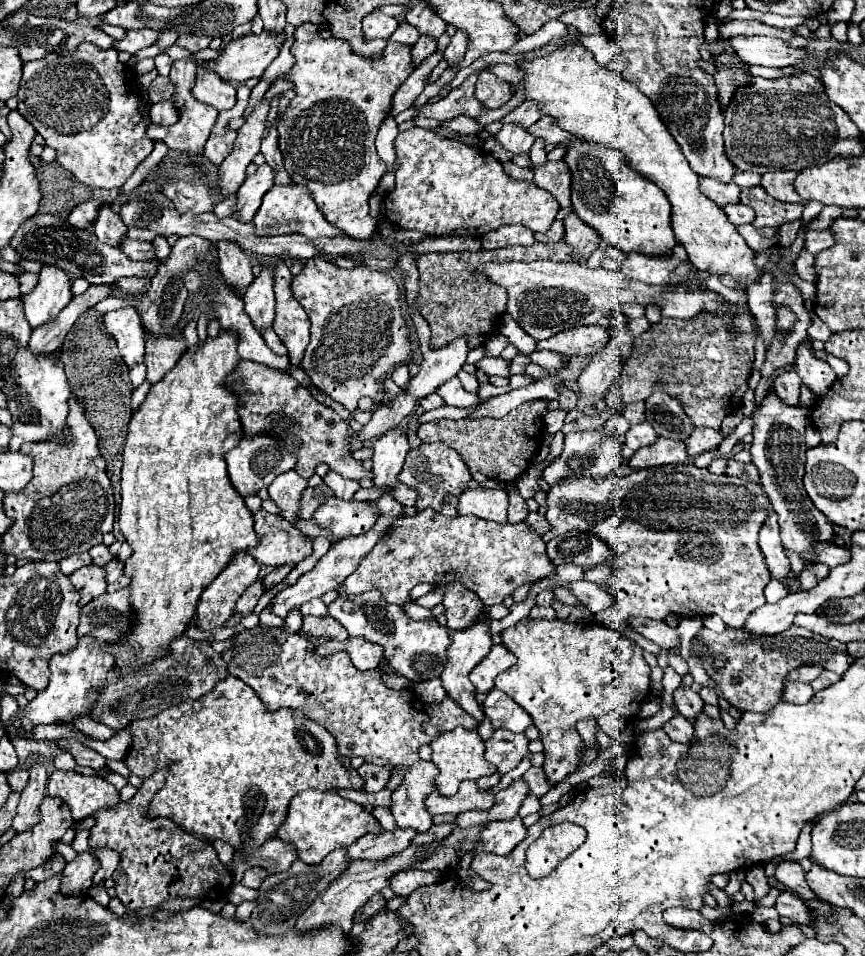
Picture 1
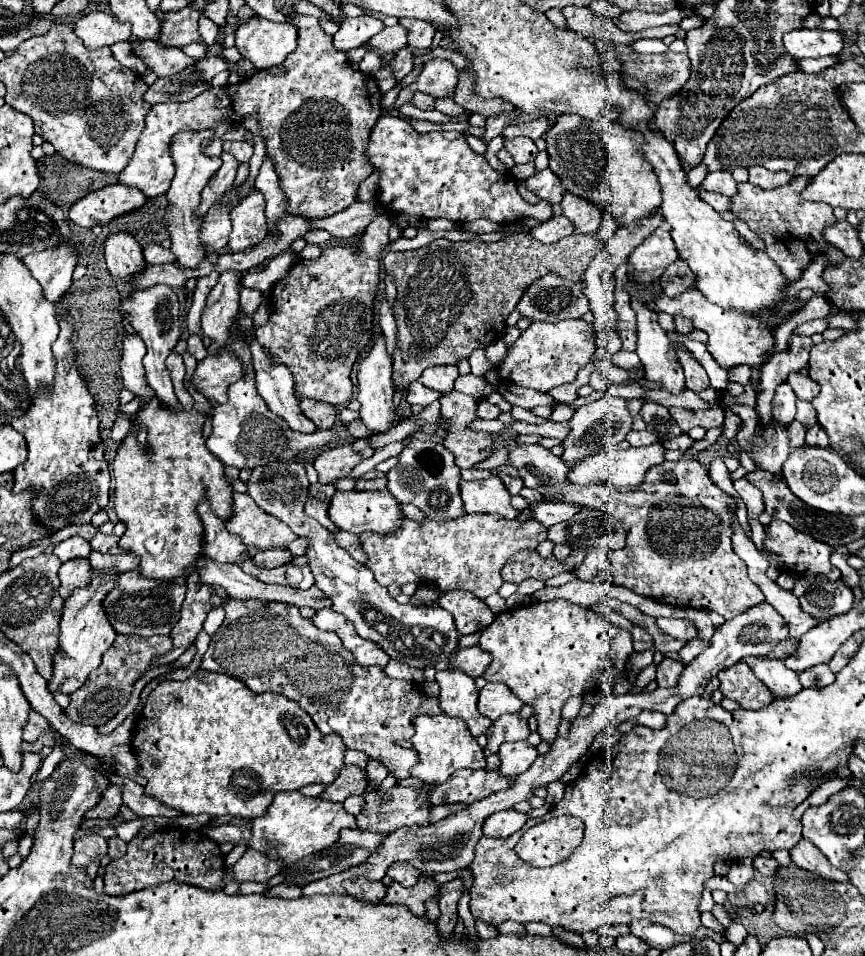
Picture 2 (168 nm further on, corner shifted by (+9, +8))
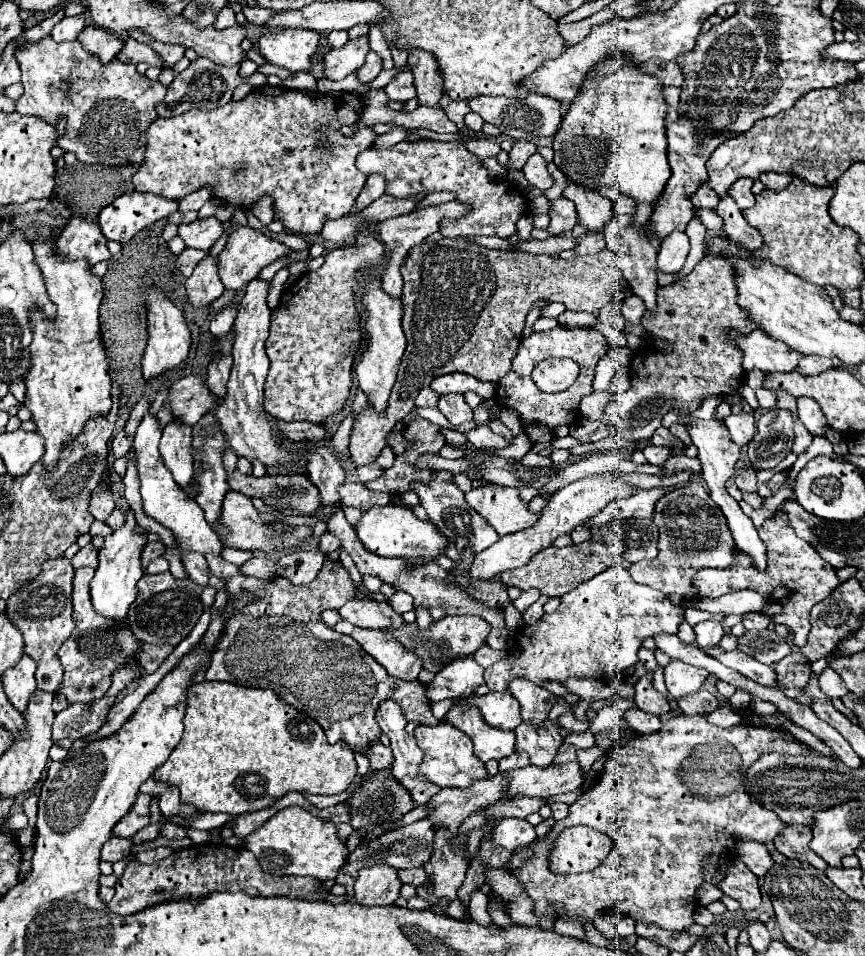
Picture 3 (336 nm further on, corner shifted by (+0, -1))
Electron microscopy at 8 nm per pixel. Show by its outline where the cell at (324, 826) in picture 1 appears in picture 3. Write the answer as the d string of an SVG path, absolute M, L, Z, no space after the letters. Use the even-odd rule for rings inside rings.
M288 806L270 820L266 820L258 830L252 834L238 838L232 836L226 840L228 846L244 846L250 852L254 852L260 868L272 876L312 876L316 880L334 880L346 864L346 844L338 840L336 826L330 822L324 822L320 818L314 818L308 814L308 810L300 806Z

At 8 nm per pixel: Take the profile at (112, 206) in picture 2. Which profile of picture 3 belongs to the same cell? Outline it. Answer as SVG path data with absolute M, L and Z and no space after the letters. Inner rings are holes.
M128 192L114 200L114 204L108 204L98 214L98 224L108 240L126 244L144 226L160 218L166 218L176 210L178 210L176 200L168 200L156 194Z

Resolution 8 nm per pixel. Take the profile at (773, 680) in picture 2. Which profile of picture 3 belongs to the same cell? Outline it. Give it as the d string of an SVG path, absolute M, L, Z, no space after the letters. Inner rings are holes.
M712 646L712 648L706 648L704 650L708 656L720 660L724 666L736 670L738 674L758 682L758 684L764 684L764 686L776 686L776 674L770 666L754 660L752 656L740 652L740 650L732 650L732 652L726 652L722 650L720 646Z

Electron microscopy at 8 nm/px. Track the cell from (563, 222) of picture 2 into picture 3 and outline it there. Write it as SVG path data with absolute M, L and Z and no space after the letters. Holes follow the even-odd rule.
M582 234L582 236L578 238L576 254L598 254L598 252L602 252L606 246L608 246L608 244L606 244L606 240L604 240L602 234L592 234L592 236Z

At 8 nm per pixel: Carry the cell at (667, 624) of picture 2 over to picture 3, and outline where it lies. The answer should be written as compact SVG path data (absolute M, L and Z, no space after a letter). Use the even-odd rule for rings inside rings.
M706 620L706 622L696 624L694 632L696 632L696 642L698 642L700 648L716 646L722 640L722 636L724 636L724 628L716 620Z

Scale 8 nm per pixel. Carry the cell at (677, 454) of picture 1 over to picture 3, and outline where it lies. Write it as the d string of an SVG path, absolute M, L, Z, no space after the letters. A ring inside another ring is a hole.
M610 472L586 476L582 480L576 480L576 482L568 484L568 486L560 488L558 492L552 494L552 500L544 508L544 512L540 514L538 524L534 524L528 530L508 534L508 536L500 538L496 544L492 544L490 548L486 548L484 552L476 554L474 562L470 566L470 578L474 578L474 580L494 580L504 570L512 570L512 568L520 568L520 566L528 564L538 552L542 552L544 548L552 546L552 542L558 536L570 534L576 526L582 526L590 518L594 518L608 502L618 500L618 498L628 498L632 494L636 494L636 488L618 484L616 480L612 480Z

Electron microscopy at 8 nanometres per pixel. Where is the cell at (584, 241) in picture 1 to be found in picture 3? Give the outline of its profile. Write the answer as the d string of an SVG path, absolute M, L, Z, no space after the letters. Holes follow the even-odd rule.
M568 182L564 198L572 200L578 210L578 220L586 230L602 230L612 216L612 204L608 198L594 190L586 190L574 182Z

